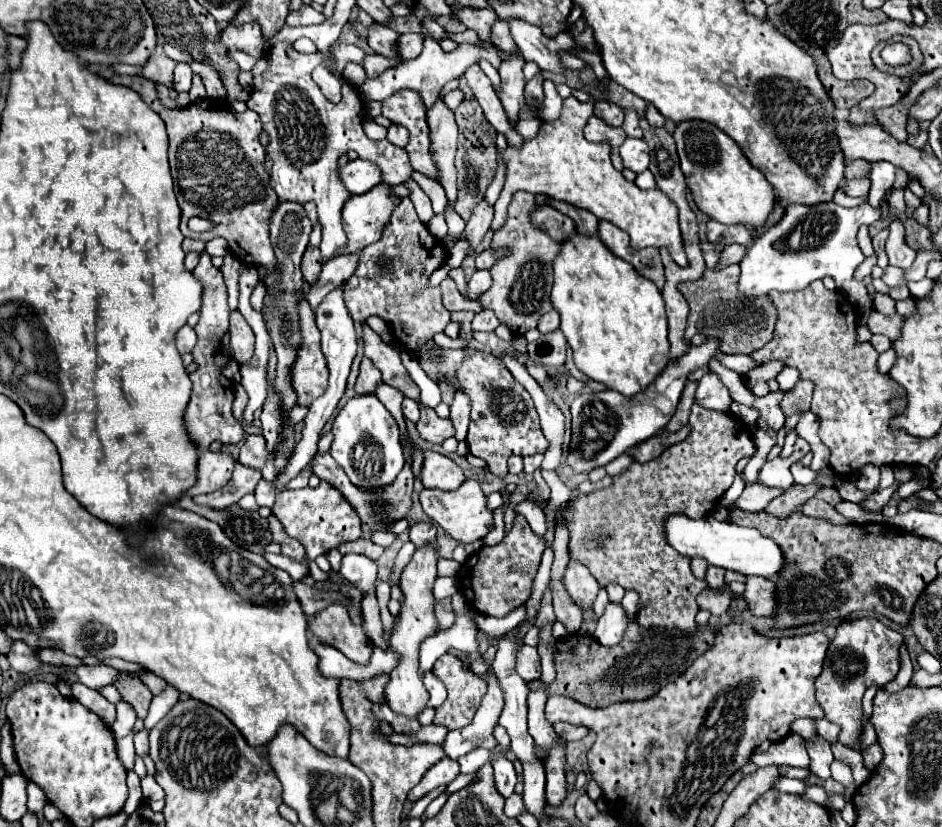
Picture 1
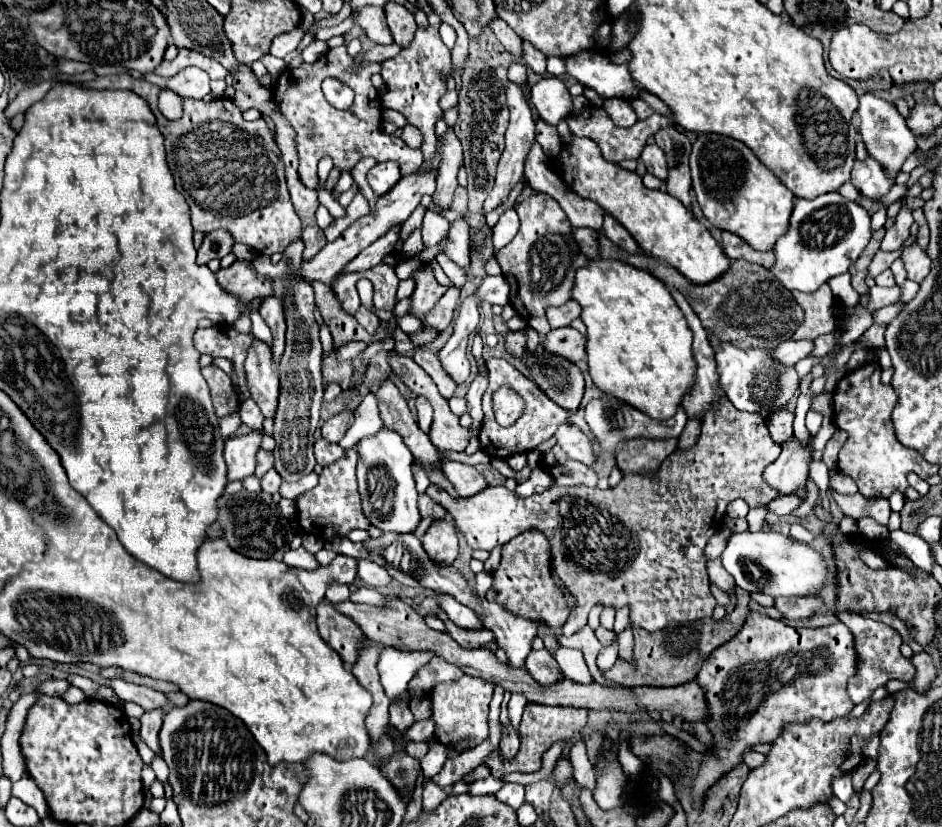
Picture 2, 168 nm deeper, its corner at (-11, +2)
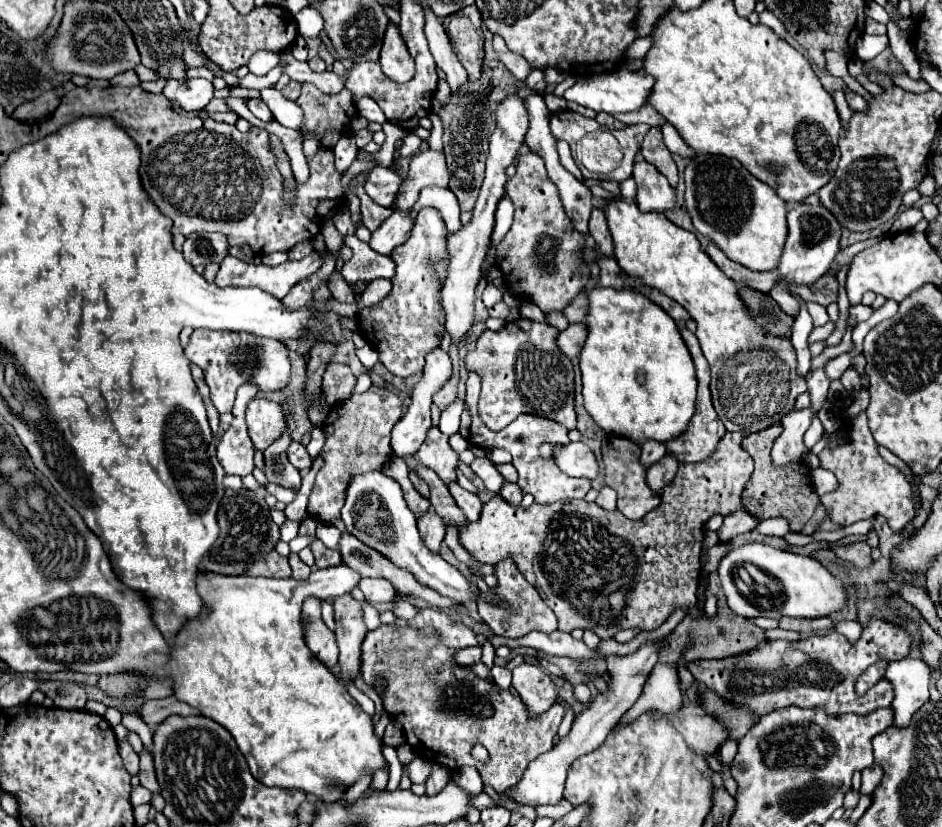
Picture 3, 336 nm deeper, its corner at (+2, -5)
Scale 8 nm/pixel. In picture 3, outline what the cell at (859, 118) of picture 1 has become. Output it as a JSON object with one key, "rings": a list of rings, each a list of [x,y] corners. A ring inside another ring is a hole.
{"rings":[[[845,90],[845,98],[847,98],[847,104],[849,104],[849,108],[851,108],[851,110],[865,112],[867,102],[865,102],[859,94],[855,94],[855,92],[851,92],[851,90]]]}

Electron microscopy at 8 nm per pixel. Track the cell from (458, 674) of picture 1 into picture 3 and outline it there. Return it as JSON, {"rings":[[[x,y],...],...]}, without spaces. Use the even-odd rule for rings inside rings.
{"rings":[[[431,608],[421,610],[413,620],[397,620],[391,626],[379,626],[377,630],[367,632],[361,676],[367,684],[373,684],[377,676],[387,680],[383,698],[385,710],[403,726],[407,744],[411,744],[421,758],[443,764],[449,770],[475,766],[483,784],[497,792],[505,792],[521,780],[531,760],[553,748],[553,738],[565,716],[561,704],[553,704],[549,712],[531,718],[517,696],[473,676],[469,670],[461,670],[451,660],[443,664],[441,672],[431,680],[427,678],[429,670],[425,666],[405,666],[405,640],[471,640],[471,646],[477,646],[479,642],[471,628],[451,620],[445,612]],[[477,742],[489,750],[491,762],[479,764],[471,758],[471,748]]]}

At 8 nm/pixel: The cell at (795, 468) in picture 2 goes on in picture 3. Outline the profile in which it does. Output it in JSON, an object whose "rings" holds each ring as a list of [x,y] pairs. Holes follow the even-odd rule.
{"rings":[[[809,408],[789,412],[785,416],[785,420],[781,420],[783,432],[775,440],[773,450],[771,450],[773,464],[787,466],[791,462],[803,462],[805,460],[805,456],[809,454],[809,450],[803,444],[803,434],[811,426],[811,420],[813,420],[813,414],[811,414]]]}

